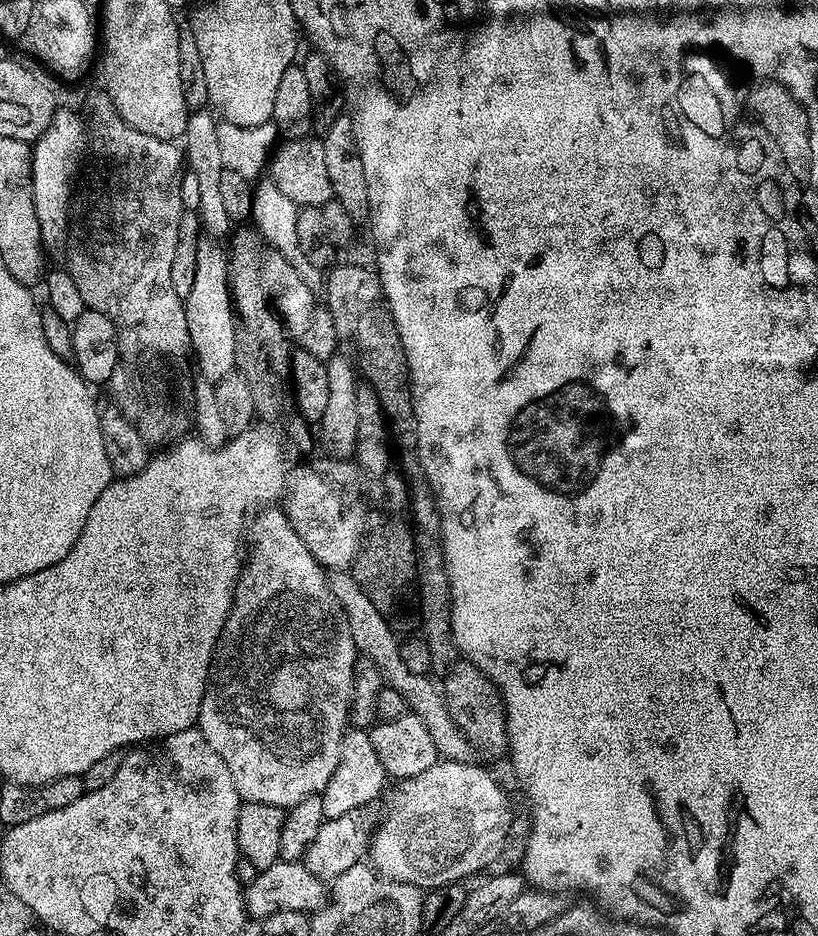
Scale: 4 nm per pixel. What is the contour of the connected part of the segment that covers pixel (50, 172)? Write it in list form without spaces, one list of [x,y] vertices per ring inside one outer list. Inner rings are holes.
[[[61,107],[53,116],[47,130],[38,137],[31,145],[32,149],[32,198],[34,214],[37,215],[37,224],[40,227],[40,234],[45,249],[49,253],[56,252],[65,247],[66,235],[70,224],[70,200],[68,204],[68,194],[72,188],[69,184],[70,168],[72,159],[76,156],[76,151],[80,148],[80,128],[82,132],[82,116],[70,109]]]

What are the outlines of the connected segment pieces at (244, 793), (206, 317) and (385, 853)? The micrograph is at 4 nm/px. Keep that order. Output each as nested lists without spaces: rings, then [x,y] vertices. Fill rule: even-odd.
[[[265,506],[259,509],[250,524],[250,547],[246,552],[240,579],[236,581],[232,609],[224,623],[220,641],[216,643],[216,651],[212,654],[212,670],[208,673],[208,689],[204,691],[198,721],[200,733],[206,738],[206,742],[210,742],[210,746],[218,750],[218,758],[226,762],[226,770],[230,770],[230,778],[234,778],[234,786],[238,790],[241,801],[278,806],[287,810],[306,798],[319,796],[326,790],[342,754],[344,734],[350,727],[357,659],[354,634],[350,632],[346,610],[342,608],[342,602],[334,594],[332,581],[324,565],[316,561],[314,554],[310,554],[306,542],[298,538],[298,530],[294,530],[283,507]]]
[[[202,238],[198,242],[198,267],[197,273],[194,274],[194,287],[190,290],[190,294],[184,297],[184,309],[186,310],[186,326],[190,330],[190,342],[192,343],[192,350],[194,353],[194,364],[198,369],[199,379],[209,380],[212,384],[216,385],[218,382],[222,382],[224,378],[230,375],[232,372],[237,371],[236,366],[236,314],[232,306],[232,291],[228,285],[228,253],[225,245],[217,242],[212,238]]]
[[[440,758],[426,774],[395,785],[396,805],[370,837],[370,863],[381,876],[431,890],[467,881],[467,876],[483,868],[491,869],[514,817],[499,782],[478,764]]]

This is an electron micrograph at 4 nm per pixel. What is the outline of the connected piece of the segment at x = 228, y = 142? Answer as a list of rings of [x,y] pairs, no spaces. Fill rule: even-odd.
[[[227,122],[218,123],[218,143],[222,153],[222,162],[225,168],[235,170],[237,174],[242,174],[242,178],[255,182],[254,184],[254,206],[252,207],[251,223],[265,241],[272,243],[275,251],[281,252],[288,262],[294,264],[298,274],[302,274],[302,282],[310,286],[320,294],[324,291],[326,283],[325,273],[318,267],[309,262],[302,242],[298,238],[298,216],[300,208],[282,190],[278,188],[275,181],[271,178],[258,180],[259,176],[265,175],[266,169],[270,164],[270,157],[278,144],[278,133],[276,125],[269,122],[258,126],[238,126]]]

